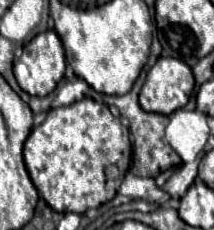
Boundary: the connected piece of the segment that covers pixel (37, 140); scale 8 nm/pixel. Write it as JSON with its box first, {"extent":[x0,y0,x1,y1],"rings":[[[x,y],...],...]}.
{"extent":[24,99,132,213],"rings":[[[82,99],[72,105],[56,107],[48,111],[48,117],[42,125],[34,127],[30,137],[24,143],[24,163],[30,173],[30,179],[34,181],[38,193],[44,197],[44,201],[60,213],[86,213],[92,207],[98,207],[106,201],[110,201],[120,185],[120,171],[116,169],[122,159],[132,157],[132,143],[130,143],[130,131],[120,123],[118,117],[114,117],[104,103],[96,103],[94,99]]]}

